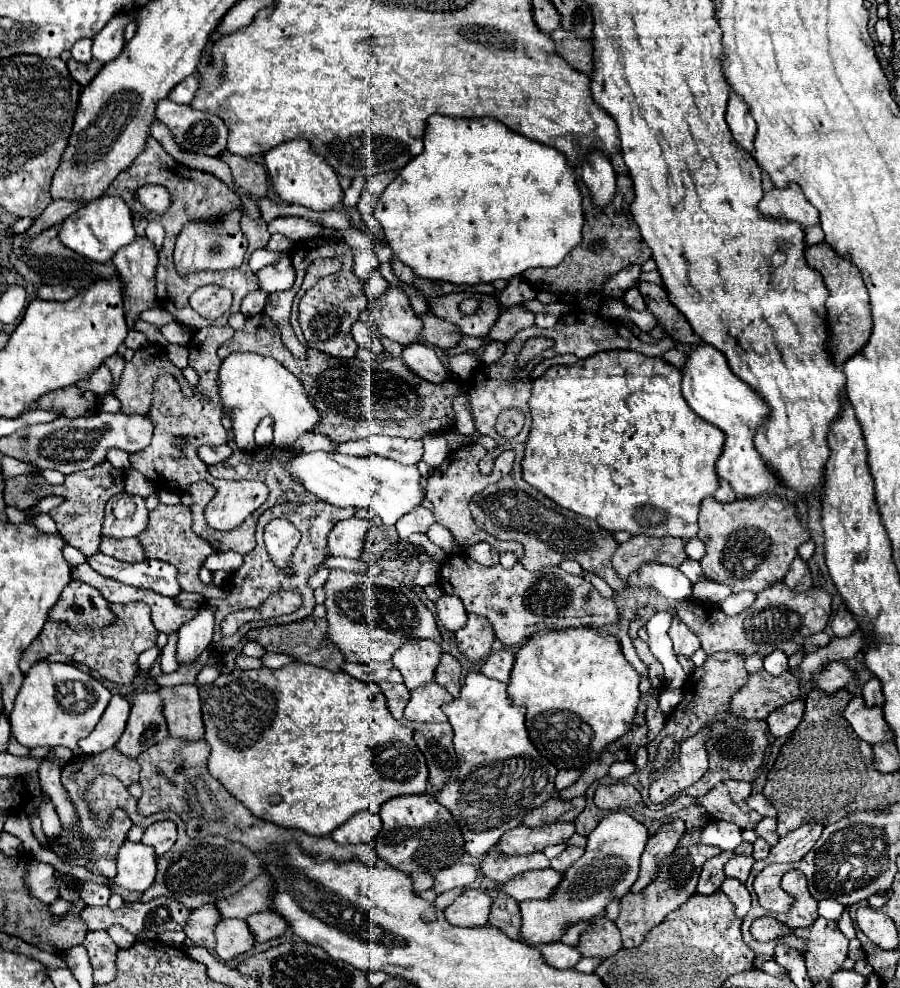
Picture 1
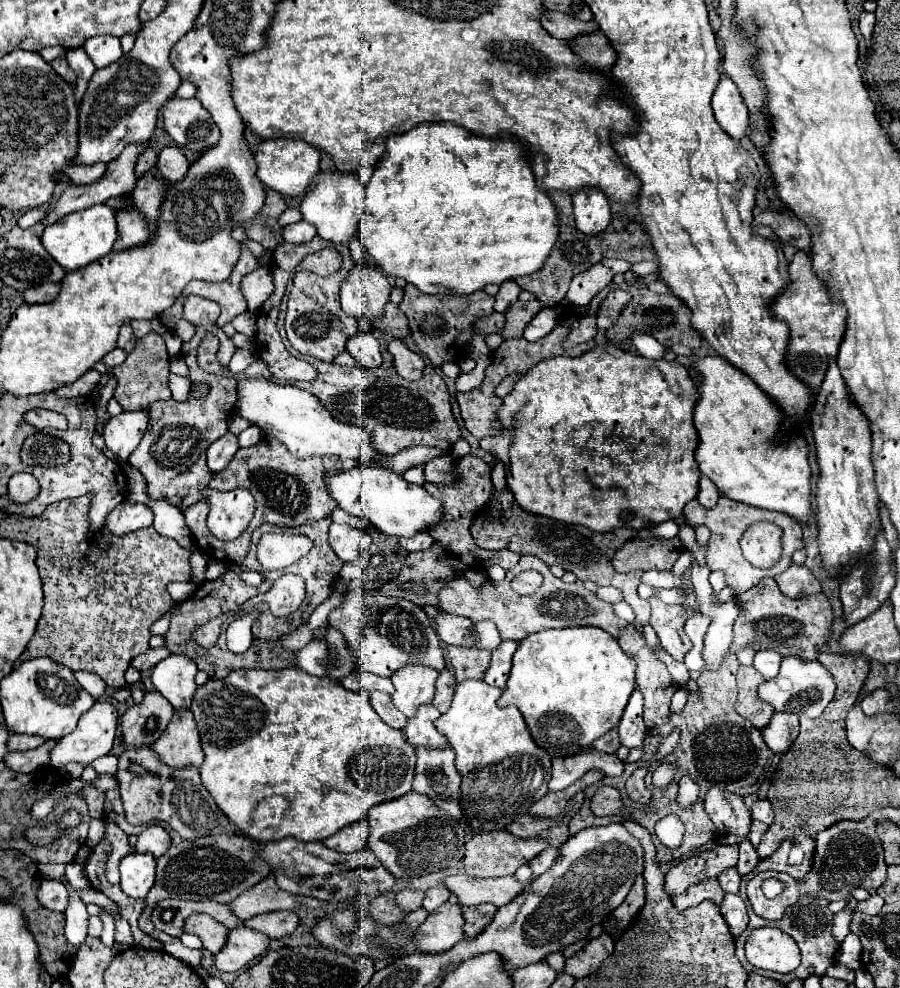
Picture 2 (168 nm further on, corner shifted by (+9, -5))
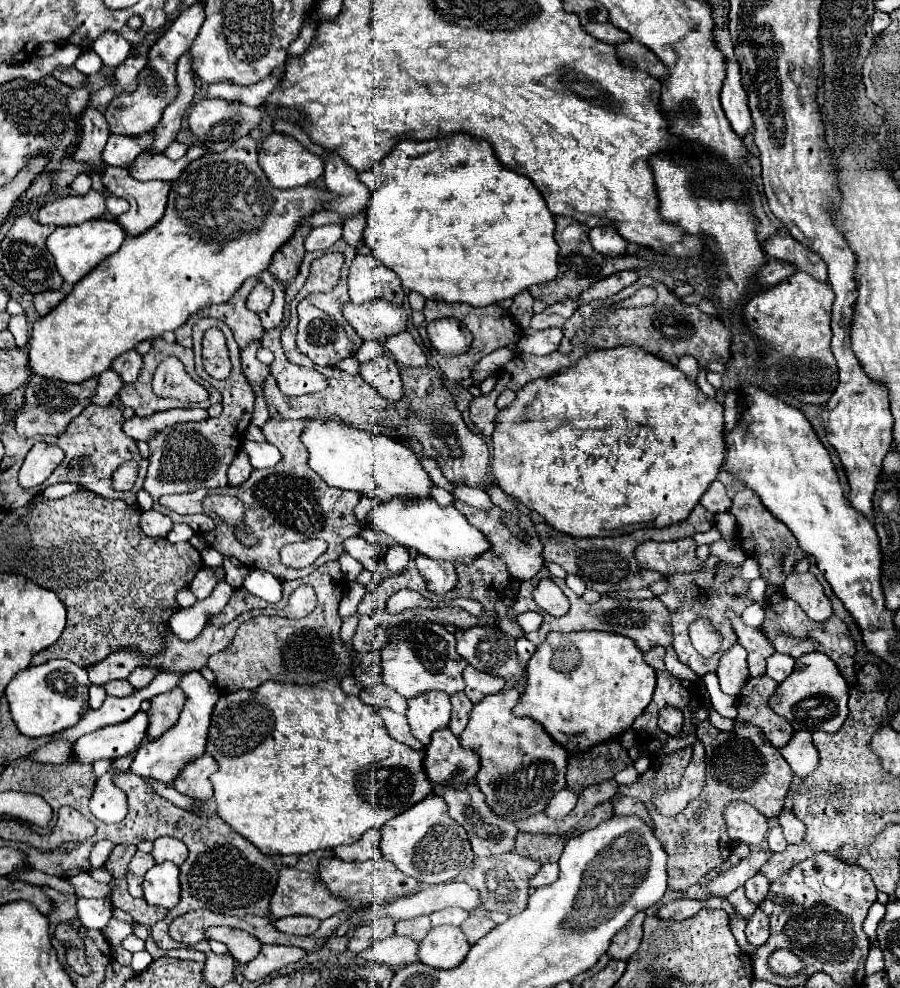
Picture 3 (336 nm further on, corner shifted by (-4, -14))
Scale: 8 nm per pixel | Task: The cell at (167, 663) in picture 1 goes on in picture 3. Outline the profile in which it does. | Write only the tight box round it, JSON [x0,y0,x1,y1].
[71,710,147,764]

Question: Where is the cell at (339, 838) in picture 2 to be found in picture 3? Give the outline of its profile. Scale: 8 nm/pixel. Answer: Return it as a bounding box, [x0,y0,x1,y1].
[333,828,381,862]

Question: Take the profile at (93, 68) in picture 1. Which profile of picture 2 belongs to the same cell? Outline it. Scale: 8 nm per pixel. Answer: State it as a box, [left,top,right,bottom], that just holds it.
[50,57,76,85]

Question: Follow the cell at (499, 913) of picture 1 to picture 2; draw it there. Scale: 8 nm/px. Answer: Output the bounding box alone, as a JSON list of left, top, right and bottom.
[462,905,496,937]

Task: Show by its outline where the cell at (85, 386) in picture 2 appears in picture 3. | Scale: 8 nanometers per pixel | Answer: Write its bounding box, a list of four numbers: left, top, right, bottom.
[15,376,97,438]

